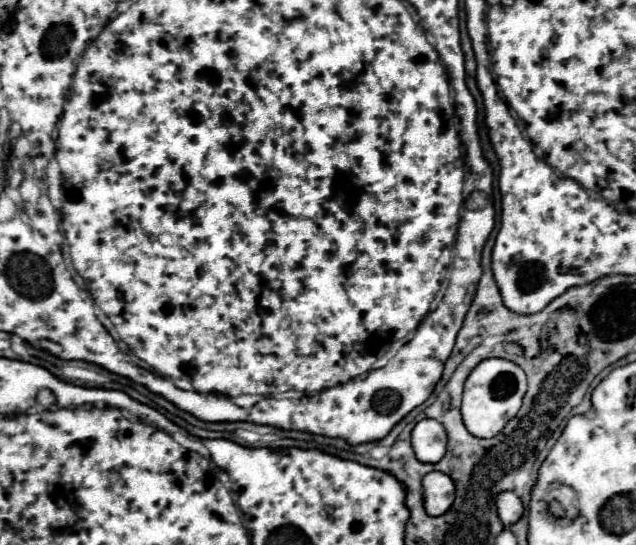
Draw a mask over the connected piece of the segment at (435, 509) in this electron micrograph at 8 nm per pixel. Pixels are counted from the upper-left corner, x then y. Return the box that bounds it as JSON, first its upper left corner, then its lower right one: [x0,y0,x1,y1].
[422,473,454,515]

